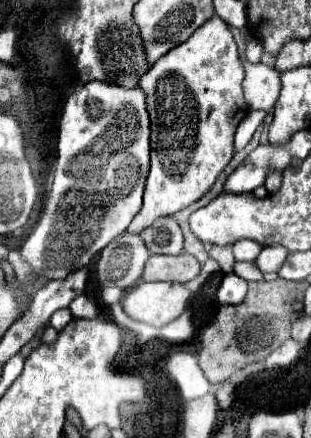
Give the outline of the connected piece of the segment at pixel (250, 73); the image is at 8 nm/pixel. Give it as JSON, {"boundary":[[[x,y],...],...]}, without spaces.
{"boundary":[[[244,62],[244,94],[250,110],[270,110],[280,96],[280,72],[274,66],[266,64],[248,64]]]}

